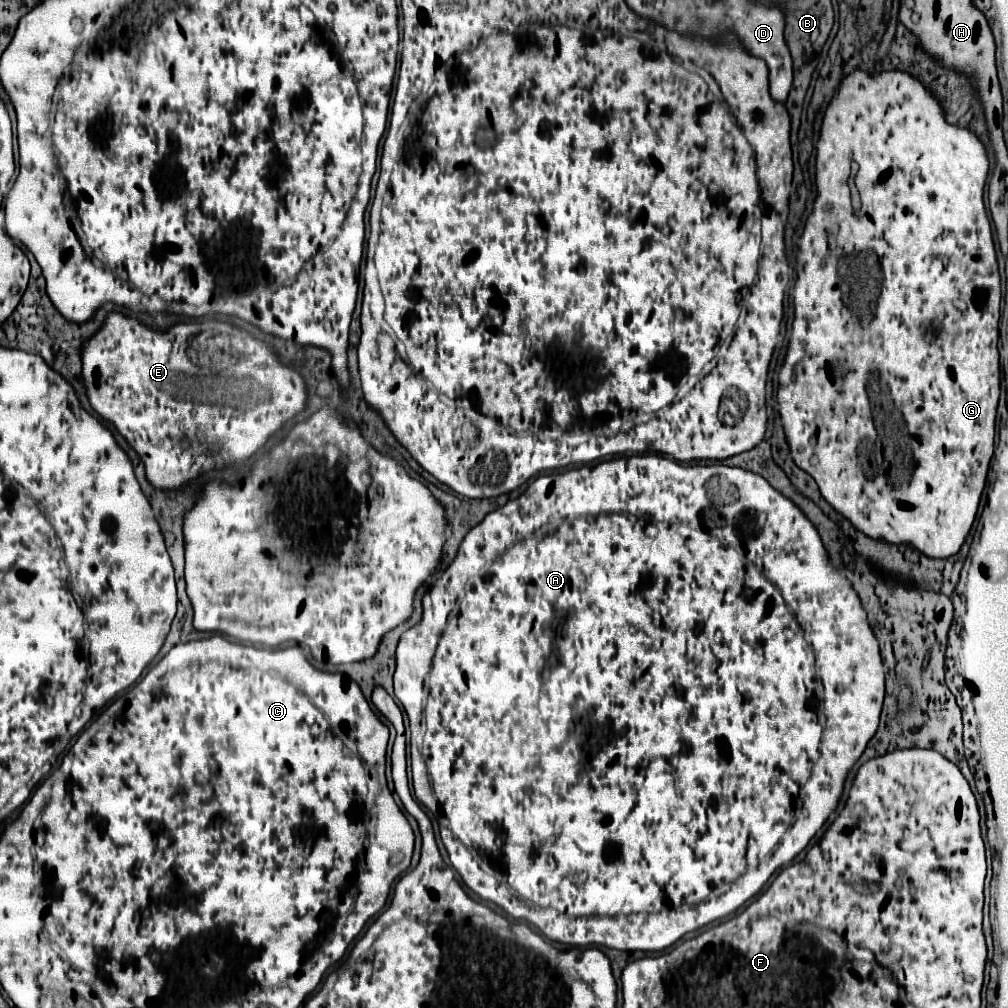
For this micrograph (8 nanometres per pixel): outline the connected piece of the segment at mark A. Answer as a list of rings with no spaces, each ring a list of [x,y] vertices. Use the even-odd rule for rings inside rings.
[[[648,454],[648,456],[622,456],[622,458],[612,458],[612,460],[604,460],[604,462],[598,462],[598,464],[590,464],[590,466],[580,466],[580,468],[570,468],[570,470],[564,470],[564,472],[556,472],[556,474],[548,474],[548,476],[538,476],[538,478],[536,478],[536,480],[534,480],[534,482],[532,482],[532,484],[530,484],[530,486],[528,486],[528,488],[526,488],[526,490],[524,490],[524,492],[522,492],[522,494],[520,494],[520,496],[518,496],[518,498],[514,498],[514,500],[510,500],[510,502],[508,502],[508,504],[504,504],[504,506],[502,506],[502,508],[498,508],[498,510],[494,510],[494,512],[490,512],[490,514],[488,514],[488,516],[486,516],[486,518],[484,518],[484,520],[482,520],[482,522],[480,522],[480,524],[478,524],[478,526],[474,526],[474,528],[472,528],[472,530],[470,530],[470,532],[468,532],[468,534],[466,534],[466,538],[464,538],[464,540],[462,540],[462,544],[460,544],[460,550],[458,550],[458,554],[456,554],[456,558],[454,558],[454,562],[452,562],[452,564],[450,564],[450,566],[448,566],[448,568],[446,568],[446,570],[444,570],[444,574],[442,574],[442,576],[440,576],[440,578],[438,578],[438,580],[436,580],[436,582],[434,582],[434,584],[432,584],[432,586],[430,586],[430,590],[428,590],[428,592],[426,592],[426,594],[424,594],[424,598],[422,598],[422,604],[424,604],[424,616],[422,616],[422,620],[420,620],[420,622],[418,622],[418,624],[416,624],[416,626],[412,626],[412,628],[410,628],[410,630],[408,630],[408,632],[404,632],[404,634],[402,634],[402,638],[400,638],[400,642],[398,642],[398,650],[396,650],[396,672],[394,672],[394,694],[396,694],[396,698],[398,698],[398,700],[400,700],[400,704],[402,704],[402,706],[404,706],[404,710],[406,710],[406,714],[408,714],[408,718],[410,718],[410,730],[412,730],[412,784],[414,784],[414,794],[416,794],[416,798],[418,798],[418,800],[420,800],[420,802],[422,802],[422,804],[424,804],[424,806],[426,806],[426,808],[428,808],[428,810],[430,810],[430,812],[432,812],[432,814],[436,814],[436,816],[438,816],[438,820],[440,820],[440,836],[442,836],[442,842],[444,842],[444,846],[446,846],[446,850],[448,850],[448,856],[450,856],[450,862],[452,862],[452,866],[454,866],[454,868],[456,868],[456,872],[458,872],[458,874],[460,874],[460,876],[462,876],[462,880],[464,880],[464,884],[466,884],[466,886],[468,886],[468,888],[470,888],[470,890],[472,890],[472,892],[476,892],[476,894],[478,894],[478,896],[480,896],[480,898],[482,898],[482,900],[488,900],[488,902],[494,902],[494,904],[498,904],[498,906],[500,906],[500,908],[504,908],[504,910],[505,910],[505,913],[506,913],[506,914],[507,914],[507,913],[508,913],[508,915],[509,915],[509,916],[510,916],[510,917],[512,917],[512,918],[516,918],[516,920],[524,920],[524,922],[528,922],[528,924],[532,924],[532,927],[534,927],[534,928],[535,928],[535,929],[536,929],[536,930],[537,930],[537,931],[538,931],[538,932],[539,932],[539,933],[540,933],[540,934],[541,934],[541,935],[542,935],[542,936],[543,936],[543,937],[544,937],[544,938],[545,938],[545,939],[547,939],[547,940],[549,940],[549,941],[550,941],[550,942],[562,942],[562,944],[572,944],[572,946],[590,946],[590,944],[600,944],[600,946],[606,946],[606,948],[616,948],[616,950],[642,950],[642,952],[660,952],[660,950],[664,950],[664,948],[668,948],[668,946],[672,946],[672,944],[674,944],[674,942],[676,942],[676,940],[680,940],[680,938],[682,938],[682,936],[684,936],[684,934],[688,934],[688,932],[694,932],[694,930],[698,930],[698,928],[704,928],[704,926],[706,926],[706,924],[712,924],[712,922],[716,922],[716,920],[722,920],[722,918],[726,918],[726,916],[730,916],[730,914],[734,914],[734,912],[736,912],[736,910],[738,910],[738,908],[740,908],[740,906],[744,906],[744,904],[746,904],[746,902],[748,902],[748,900],[750,900],[750,898],[754,898],[754,896],[756,896],[756,894],[758,894],[758,892],[760,892],[760,890],[762,890],[762,886],[764,886],[764,884],[766,884],[766,882],[768,882],[768,878],[770,878],[770,876],[772,876],[772,874],[774,874],[774,872],[776,872],[776,870],[778,870],[778,868],[782,868],[782,866],[784,866],[784,864],[790,864],[790,862],[792,862],[792,858],[794,858],[794,856],[798,856],[798,854],[800,854],[800,852],[802,852],[802,850],[804,850],[804,848],[806,848],[806,846],[808,846],[808,842],[810,842],[810,840],[812,840],[812,838],[814,838],[814,836],[816,836],[816,832],[818,832],[818,830],[820,830],[820,828],[822,828],[822,826],[824,826],[824,822],[826,822],[826,820],[828,820],[828,818],[830,818],[830,814],[832,814],[832,812],[834,812],[834,810],[836,810],[836,808],[838,808],[838,802],[840,802],[840,798],[842,798],[842,790],[844,790],[844,782],[846,782],[846,776],[848,776],[848,772],[850,772],[850,770],[852,770],[852,766],[854,766],[854,764],[856,764],[856,762],[858,762],[858,758],[860,758],[860,756],[862,756],[862,752],[864,752],[864,750],[866,750],[866,746],[868,746],[868,742],[870,742],[870,738],[872,738],[872,736],[874,736],[874,734],[876,734],[876,730],[878,730],[878,724],[880,724],[880,712],[882,712],[882,702],[884,702],[884,694],[886,694],[886,692],[884,692],[884,678],[886,678],[886,668],[884,668],[884,662],[882,662],[882,654],[880,654],[880,644],[878,644],[878,640],[876,640],[876,636],[874,636],[874,632],[872,632],[872,628],[870,628],[870,622],[868,622],[868,616],[866,616],[866,610],[864,610],[864,606],[862,606],[862,602],[860,602],[860,598],[858,598],[858,594],[856,594],[856,592],[854,592],[854,588],[852,588],[852,584],[850,584],[850,582],[848,582],[848,578],[846,578],[846,574],[844,574],[844,570],[840,570],[840,568],[838,568],[838,566],[836,566],[836,564],[832,564],[832,560],[830,560],[830,556],[828,556],[828,552],[826,552],[826,548],[824,548],[824,544],[822,544],[822,540],[820,540],[820,534],[818,534],[818,530],[816,530],[816,528],[814,528],[814,524],[812,524],[812,522],[810,522],[810,520],[808,520],[808,518],[806,518],[806,516],[804,516],[804,512],[802,512],[802,510],[800,510],[800,508],[798,508],[798,506],[796,506],[796,504],[794,504],[794,502],[790,502],[790,500],[788,500],[788,498],[786,498],[786,496],[782,496],[782,494],[780,494],[780,492],[778,492],[778,490],[774,490],[774,488],[772,488],[772,486],[770,486],[770,484],[768,484],[768,482],[766,482],[766,480],[764,480],[764,478],[762,478],[762,476],[760,476],[760,474],[754,474],[754,472],[748,472],[748,470],[742,470],[742,468],[736,468],[736,466],[734,466],[734,468],[732,468],[732,466],[724,466],[724,464],[710,464],[710,466],[704,466],[704,464],[694,464],[694,466],[692,466],[692,464],[678,464],[678,462],[674,462],[674,460],[670,460],[670,458],[666,458],[666,456],[658,456],[658,454]],[[602,504],[614,504],[614,512],[606,512],[606,508],[602,508]]]

